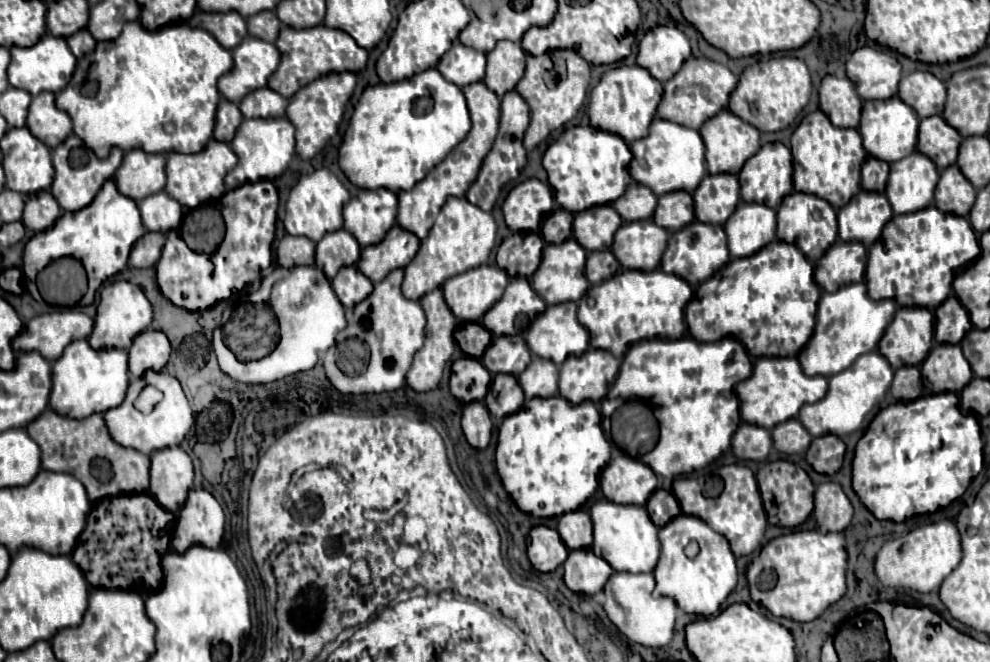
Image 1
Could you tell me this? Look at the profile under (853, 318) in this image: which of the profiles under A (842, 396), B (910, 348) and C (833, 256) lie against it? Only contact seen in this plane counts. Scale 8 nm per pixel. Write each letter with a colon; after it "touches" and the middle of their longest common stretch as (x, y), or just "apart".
A: touches (851, 364)
B: touches (886, 328)
C: touches (841, 286)

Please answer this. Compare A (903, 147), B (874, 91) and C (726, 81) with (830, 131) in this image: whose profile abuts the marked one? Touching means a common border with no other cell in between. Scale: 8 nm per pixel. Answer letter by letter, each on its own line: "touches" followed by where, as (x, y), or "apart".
A: touches (861, 141)
B: apart
C: apart

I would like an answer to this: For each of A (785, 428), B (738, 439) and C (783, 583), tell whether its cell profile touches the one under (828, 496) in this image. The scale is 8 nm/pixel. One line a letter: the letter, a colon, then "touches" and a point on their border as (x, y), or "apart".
A: apart
B: apart
C: touches (827, 532)

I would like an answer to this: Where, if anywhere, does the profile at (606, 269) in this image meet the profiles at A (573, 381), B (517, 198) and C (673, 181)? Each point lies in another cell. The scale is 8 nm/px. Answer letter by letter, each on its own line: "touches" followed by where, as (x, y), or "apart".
A: apart
B: apart
C: apart

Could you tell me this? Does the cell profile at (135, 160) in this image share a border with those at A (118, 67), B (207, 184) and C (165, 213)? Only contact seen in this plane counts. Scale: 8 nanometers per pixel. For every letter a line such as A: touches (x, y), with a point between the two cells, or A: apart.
A: touches (145, 151)
B: touches (165, 171)
C: touches (149, 194)

